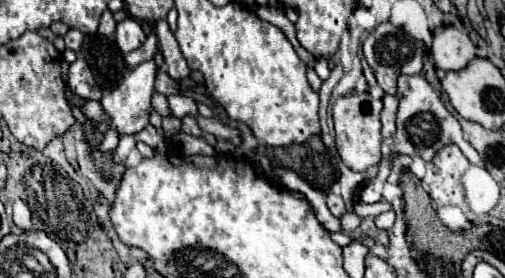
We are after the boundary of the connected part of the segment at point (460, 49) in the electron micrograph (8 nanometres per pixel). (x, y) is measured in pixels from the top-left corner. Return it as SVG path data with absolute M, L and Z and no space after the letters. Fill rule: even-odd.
M443 26L433 32L433 44L429 54L435 66L441 70L461 70L469 60L475 58L475 44L469 34L457 30L455 26Z

